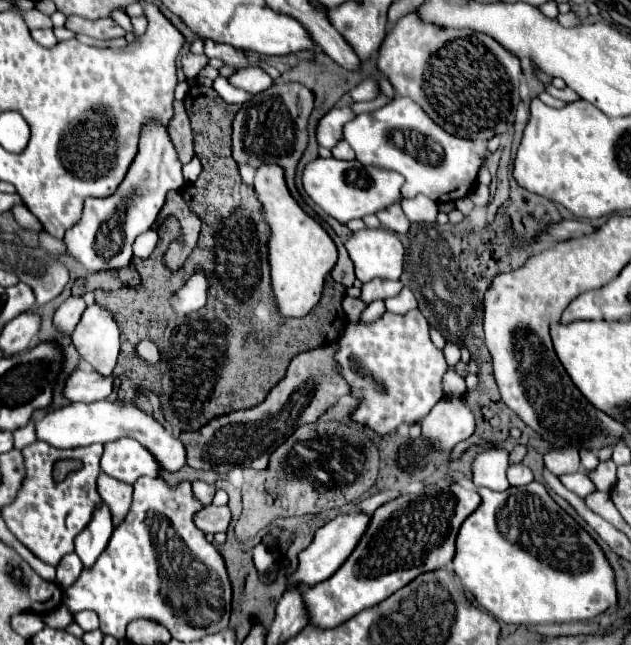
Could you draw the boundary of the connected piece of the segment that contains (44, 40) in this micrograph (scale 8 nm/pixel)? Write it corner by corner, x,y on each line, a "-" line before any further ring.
45,29
45,31
31,31
31,37
43,45
43,47
53,47
57,43
57,37
53,35
53,29

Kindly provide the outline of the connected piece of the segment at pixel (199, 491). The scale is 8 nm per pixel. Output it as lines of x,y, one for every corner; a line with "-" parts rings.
193,481
193,493
195,493
195,497
197,497
203,505
211,505
211,499
213,499
215,491
217,491
215,485
209,485
209,483
205,483
205,481

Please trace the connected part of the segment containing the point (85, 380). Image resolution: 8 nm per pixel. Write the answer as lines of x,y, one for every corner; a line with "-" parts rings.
75,371
65,385
65,397
69,401
83,401
83,403
107,399
111,391
113,391
113,377
105,377
95,371

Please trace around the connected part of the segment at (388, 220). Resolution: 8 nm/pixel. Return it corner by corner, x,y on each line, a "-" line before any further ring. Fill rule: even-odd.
397,203
397,205
391,205
391,207
385,209
385,211
379,211
377,217
379,217
383,229
393,231
393,233
399,233
399,235
409,233
411,223
407,221
407,217
405,217
405,213
403,213
403,209
401,209
399,203

